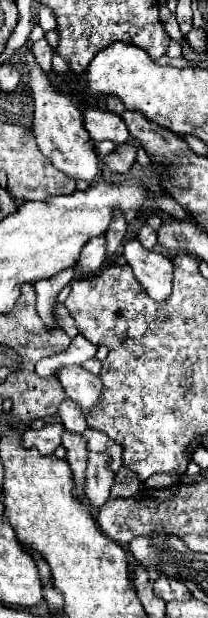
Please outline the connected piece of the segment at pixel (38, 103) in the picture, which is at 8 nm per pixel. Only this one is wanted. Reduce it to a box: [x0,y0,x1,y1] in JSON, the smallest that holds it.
[27,55,99,181]

